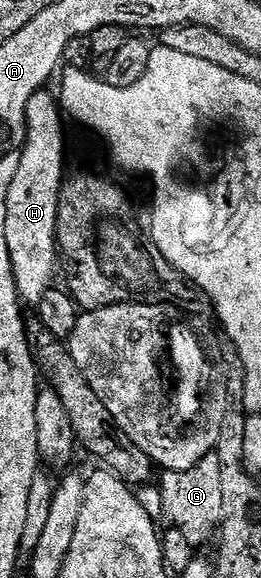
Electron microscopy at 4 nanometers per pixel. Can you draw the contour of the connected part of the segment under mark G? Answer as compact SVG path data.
M212 450L193 466L184 472L162 473L163 477L158 477L157 487L161 496L161 506L166 523L172 528L181 530L185 538L195 547L196 550L202 549L202 544L212 543L213 537L218 533L223 523L223 491L221 490L221 464L216 462L216 454Z

